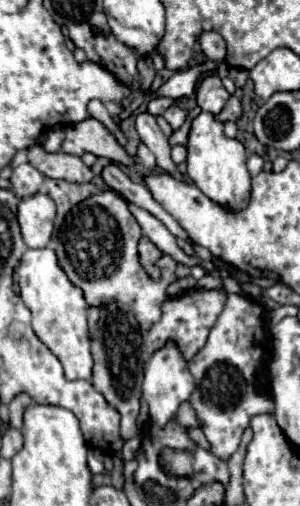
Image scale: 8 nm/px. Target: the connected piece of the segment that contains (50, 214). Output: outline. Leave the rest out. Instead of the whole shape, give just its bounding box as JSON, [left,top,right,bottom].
[17,194,57,248]

